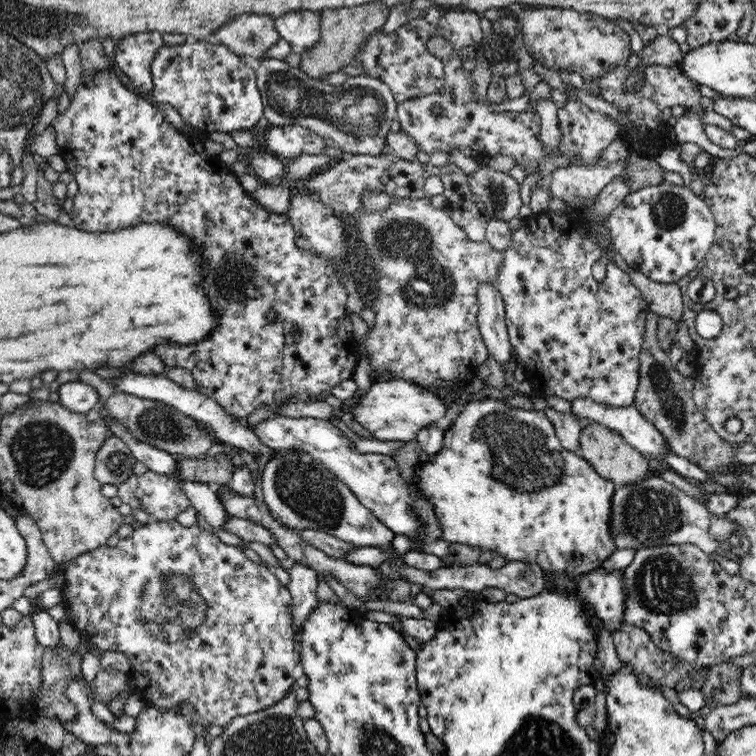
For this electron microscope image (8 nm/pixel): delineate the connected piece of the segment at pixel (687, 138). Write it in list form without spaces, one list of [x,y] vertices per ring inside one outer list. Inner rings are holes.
[[[686,109],[686,113],[678,118],[676,125],[673,126],[676,144],[691,143],[700,146],[712,158],[717,157],[724,160],[734,159],[743,154],[742,143],[739,143],[734,149],[724,150],[710,142],[704,128],[705,126],[698,113],[692,111],[692,109]]]

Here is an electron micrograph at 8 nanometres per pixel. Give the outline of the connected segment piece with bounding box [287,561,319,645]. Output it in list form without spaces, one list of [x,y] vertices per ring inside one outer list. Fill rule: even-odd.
[[[289,562],[290,583],[287,590],[292,596],[293,627],[296,629],[296,645],[303,625],[308,621],[310,612],[318,606],[318,572],[300,562]]]

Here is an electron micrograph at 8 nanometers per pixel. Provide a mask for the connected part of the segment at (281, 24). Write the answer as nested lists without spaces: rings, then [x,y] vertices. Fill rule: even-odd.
[[[300,10],[290,11],[275,19],[275,29],[280,38],[292,45],[294,52],[310,50],[321,35],[321,26],[318,11]]]

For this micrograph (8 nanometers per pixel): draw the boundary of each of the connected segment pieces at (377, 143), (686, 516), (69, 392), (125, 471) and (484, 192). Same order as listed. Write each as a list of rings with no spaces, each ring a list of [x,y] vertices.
[[[267,58],[260,61],[255,71],[258,91],[262,94],[264,120],[273,127],[299,125],[319,134],[328,147],[343,151],[344,155],[382,156],[388,153],[388,133],[397,117],[397,100],[391,89],[380,79],[360,75],[350,77],[340,86],[312,79],[301,68],[294,68],[286,61]]]
[[[651,474],[647,478],[642,478],[632,484],[616,486],[611,498],[610,513],[610,536],[613,536],[614,544],[618,550],[622,548],[656,548],[662,545],[688,544],[698,546],[705,553],[719,552],[720,542],[728,541],[730,536],[737,536],[745,541],[743,530],[734,521],[725,516],[713,515],[702,503],[696,501],[694,497],[686,494],[674,484],[667,482],[662,474]]]
[[[73,380],[61,384],[57,393],[60,403],[74,412],[86,414],[98,404],[98,391],[80,381]]]
[[[117,435],[106,438],[95,458],[95,477],[101,484],[122,484],[132,476],[136,457]]]
[[[480,161],[478,170],[472,174],[466,174],[466,177],[468,177],[470,189],[478,195],[484,214],[489,219],[508,223],[519,216],[520,207],[524,203],[519,193],[520,183],[508,172],[490,169],[486,161]]]

